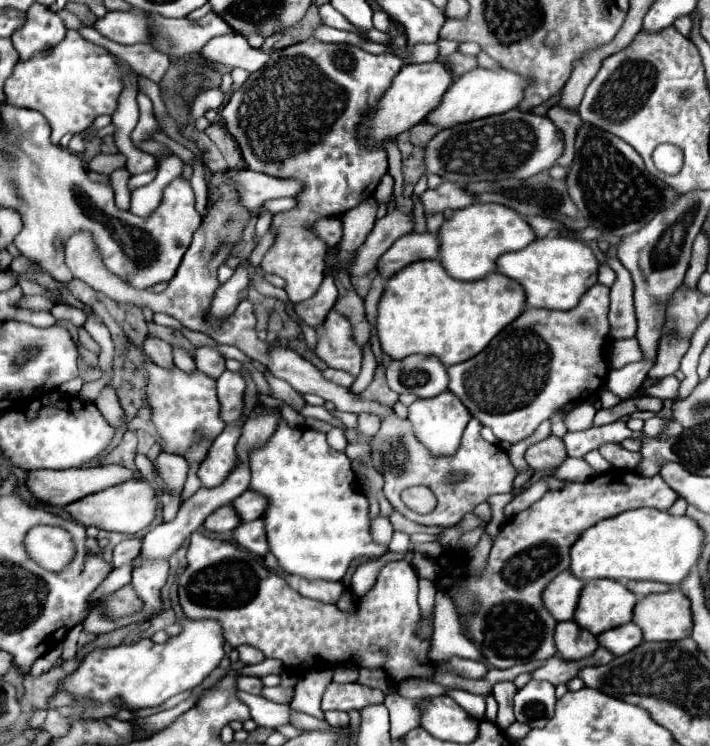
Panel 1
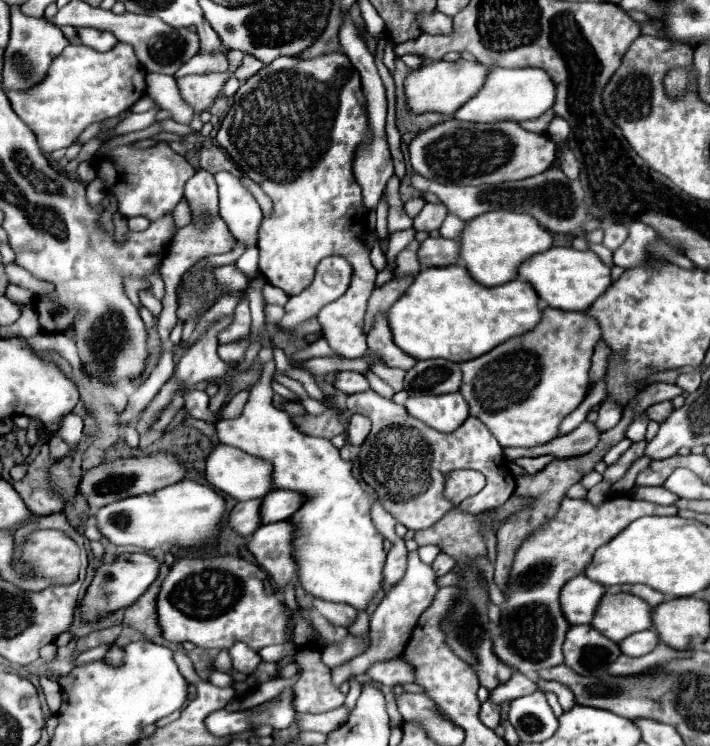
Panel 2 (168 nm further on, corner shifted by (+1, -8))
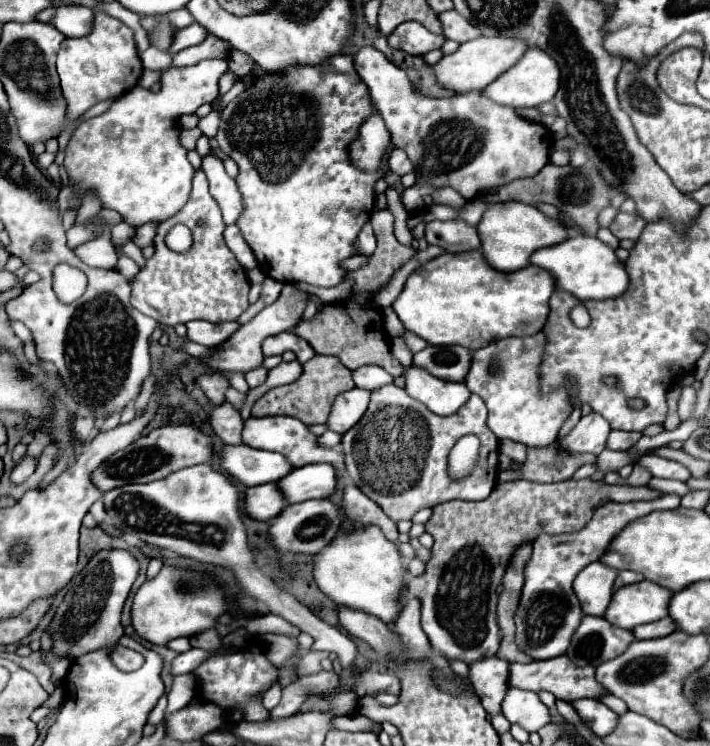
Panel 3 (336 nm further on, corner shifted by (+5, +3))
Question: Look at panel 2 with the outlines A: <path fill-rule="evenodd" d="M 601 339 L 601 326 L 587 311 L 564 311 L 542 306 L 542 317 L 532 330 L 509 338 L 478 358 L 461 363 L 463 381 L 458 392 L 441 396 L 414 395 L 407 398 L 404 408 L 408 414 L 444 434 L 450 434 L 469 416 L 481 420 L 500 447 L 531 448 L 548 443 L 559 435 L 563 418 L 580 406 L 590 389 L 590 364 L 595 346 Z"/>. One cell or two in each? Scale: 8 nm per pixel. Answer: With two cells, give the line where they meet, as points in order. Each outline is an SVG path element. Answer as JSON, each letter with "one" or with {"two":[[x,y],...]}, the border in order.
{"A":{"two":[[459,390],[467,404],[469,415]]}}

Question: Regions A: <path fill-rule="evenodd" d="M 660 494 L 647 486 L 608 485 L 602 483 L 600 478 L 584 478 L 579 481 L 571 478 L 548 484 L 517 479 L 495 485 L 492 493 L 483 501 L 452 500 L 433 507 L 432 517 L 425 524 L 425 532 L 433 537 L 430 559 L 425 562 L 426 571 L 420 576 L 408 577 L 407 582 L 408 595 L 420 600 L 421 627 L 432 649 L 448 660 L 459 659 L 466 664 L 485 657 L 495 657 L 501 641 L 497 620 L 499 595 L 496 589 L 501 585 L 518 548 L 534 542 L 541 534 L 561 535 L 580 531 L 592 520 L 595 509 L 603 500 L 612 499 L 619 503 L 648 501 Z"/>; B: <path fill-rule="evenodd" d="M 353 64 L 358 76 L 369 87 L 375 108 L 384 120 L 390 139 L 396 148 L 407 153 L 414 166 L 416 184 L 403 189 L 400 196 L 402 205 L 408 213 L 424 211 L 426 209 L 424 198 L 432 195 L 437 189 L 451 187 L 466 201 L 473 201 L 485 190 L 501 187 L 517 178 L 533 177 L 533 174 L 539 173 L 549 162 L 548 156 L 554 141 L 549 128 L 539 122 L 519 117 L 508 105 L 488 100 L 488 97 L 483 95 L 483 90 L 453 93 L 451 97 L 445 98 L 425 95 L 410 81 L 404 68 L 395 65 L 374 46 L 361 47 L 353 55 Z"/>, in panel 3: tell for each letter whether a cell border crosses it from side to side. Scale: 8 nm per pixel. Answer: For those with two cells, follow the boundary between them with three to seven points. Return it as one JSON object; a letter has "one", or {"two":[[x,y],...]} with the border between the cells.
{"A":"one","B":"one"}

